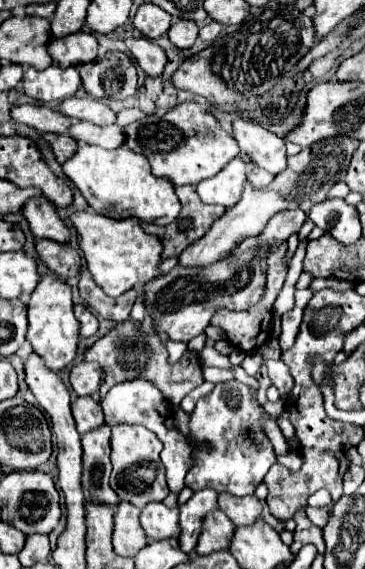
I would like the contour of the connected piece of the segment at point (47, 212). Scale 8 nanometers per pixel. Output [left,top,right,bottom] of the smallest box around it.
[22,197,70,243]

